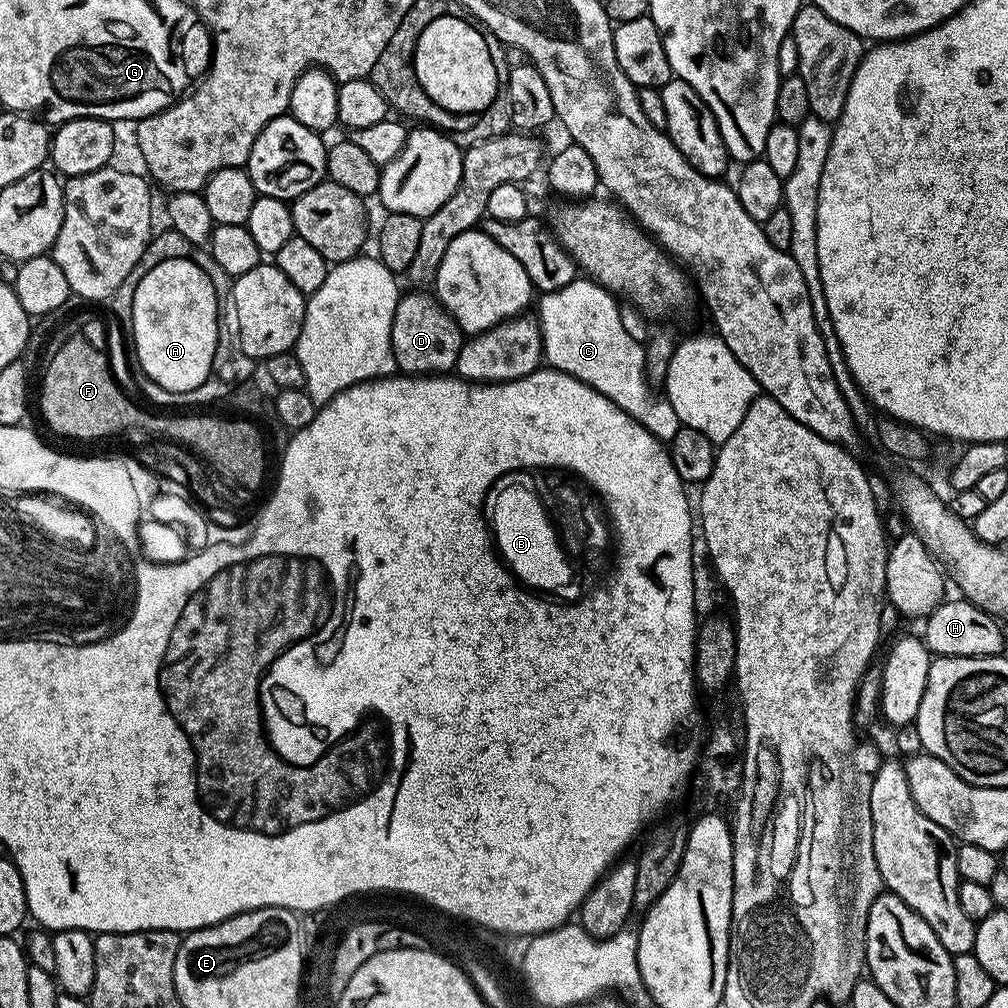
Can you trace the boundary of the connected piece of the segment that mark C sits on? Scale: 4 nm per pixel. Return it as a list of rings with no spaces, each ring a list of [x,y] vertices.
[[[575,278],[561,289],[543,293],[539,300],[538,323],[544,347],[543,363],[549,368],[557,368],[559,372],[565,372],[586,382],[586,386],[610,398],[614,406],[626,410],[630,418],[646,426],[646,430],[650,430],[650,434],[657,436],[661,442],[671,442],[674,434],[678,434],[678,430],[682,427],[680,419],[678,414],[674,414],[674,406],[670,406],[667,398],[652,393],[653,385],[648,379],[648,367],[644,361],[645,345],[639,340],[630,338],[629,332],[623,328],[621,305],[616,304],[617,297],[591,278]]]

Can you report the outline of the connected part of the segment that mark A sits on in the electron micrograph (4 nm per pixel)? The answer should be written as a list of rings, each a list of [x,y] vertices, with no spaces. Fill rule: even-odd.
[[[195,259],[162,261],[158,266],[154,267],[154,270],[150,270],[142,278],[134,292],[132,321],[134,322],[134,344],[140,344],[140,360],[144,360],[144,368],[148,368],[148,372],[152,372],[152,376],[156,376],[156,380],[160,380],[160,384],[164,384],[164,390],[169,390],[170,388],[192,388],[192,384],[206,384],[208,379],[204,377],[204,372],[208,372],[208,360],[216,360],[216,345],[219,342],[218,302],[216,301],[214,286],[211,285],[210,278]]]

